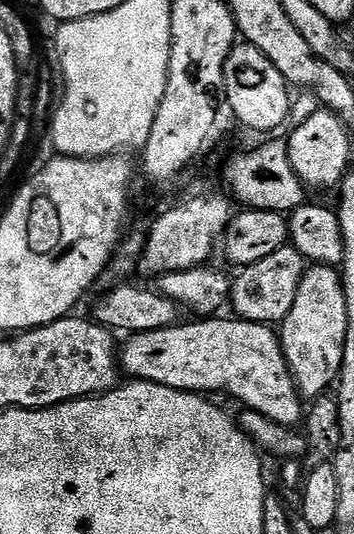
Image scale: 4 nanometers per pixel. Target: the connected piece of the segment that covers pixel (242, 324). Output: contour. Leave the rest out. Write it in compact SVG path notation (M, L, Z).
M202 317L198 323L179 322L173 327L131 334L126 344L120 347L120 367L131 380L155 383L177 391L211 393L223 391L242 402L243 408L258 411L264 417L285 427L294 427L304 419L304 400L297 383L290 375L290 367L282 352L282 344L273 326L264 323L249 323L246 319L229 317Z

